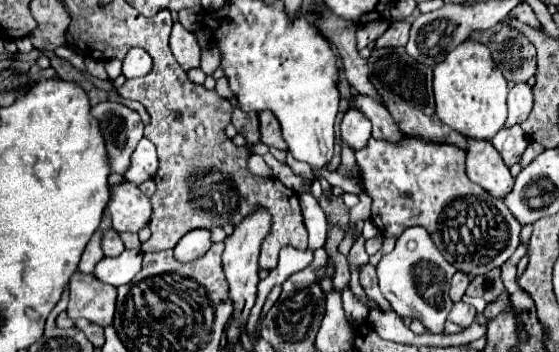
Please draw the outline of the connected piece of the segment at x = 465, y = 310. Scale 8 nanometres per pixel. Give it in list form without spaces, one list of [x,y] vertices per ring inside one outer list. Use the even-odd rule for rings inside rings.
[[[458,301],[458,303],[454,303],[448,319],[452,323],[460,325],[460,327],[470,327],[474,323],[474,319],[476,319],[476,309],[472,305],[468,305],[468,303]]]

